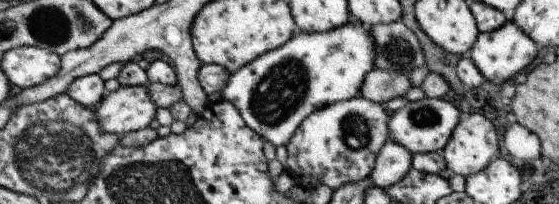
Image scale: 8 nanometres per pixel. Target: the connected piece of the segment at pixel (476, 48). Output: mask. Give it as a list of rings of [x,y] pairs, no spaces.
[[[507,20],[501,28],[493,32],[480,33],[471,46],[467,56],[475,64],[475,68],[481,72],[484,81],[501,85],[509,78],[525,68],[537,56],[538,48],[527,38],[525,32],[521,32],[513,22]]]

